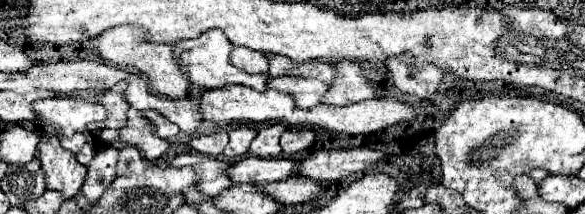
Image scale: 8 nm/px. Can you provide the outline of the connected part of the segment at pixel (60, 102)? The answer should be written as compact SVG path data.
M79 97L35 101L33 109L39 113L41 119L51 121L57 129L61 129L65 137L73 137L75 133L87 133L89 123L99 123L101 119L107 119L105 107L101 107L99 103L89 103Z

